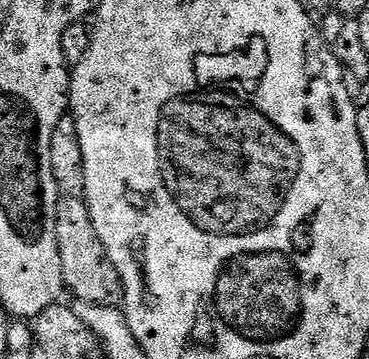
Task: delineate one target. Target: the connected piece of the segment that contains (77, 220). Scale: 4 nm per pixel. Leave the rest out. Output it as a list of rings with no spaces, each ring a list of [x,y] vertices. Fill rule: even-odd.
[[[70,195],[58,198],[55,233],[59,237],[59,261],[63,265],[63,281],[68,294],[73,294],[74,300],[83,303],[100,307],[118,306],[123,299],[121,278],[95,233],[84,198],[76,199]]]

